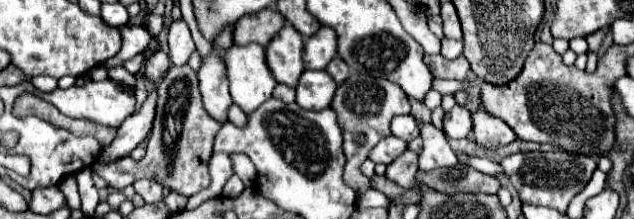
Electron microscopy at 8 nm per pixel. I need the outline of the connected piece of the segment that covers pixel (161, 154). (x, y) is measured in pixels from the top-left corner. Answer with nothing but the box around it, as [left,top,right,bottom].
[92,65,220,197]

